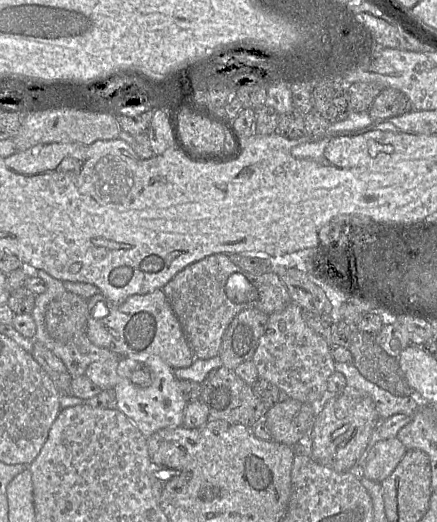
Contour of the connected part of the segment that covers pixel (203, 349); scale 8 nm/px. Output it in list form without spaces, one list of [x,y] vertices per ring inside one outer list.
[[[213,254],[188,265],[162,290],[180,322],[190,349],[199,359],[219,355],[223,335],[240,311],[257,309],[270,315],[292,302],[276,273],[253,275],[236,266],[228,254]]]

